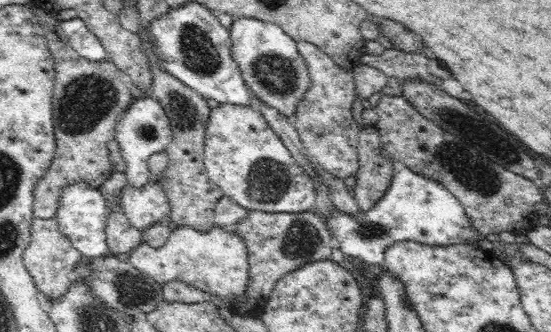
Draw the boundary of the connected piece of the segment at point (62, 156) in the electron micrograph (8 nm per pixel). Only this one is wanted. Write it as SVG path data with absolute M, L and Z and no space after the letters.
M75 52L73 62L57 60L56 84L53 94L53 130L56 153L46 170L43 180L35 186L35 208L33 216L55 219L61 208L61 194L67 186L85 182L85 188L101 190L115 171L113 157L109 155L109 144L115 141L117 124L123 112L129 108L133 96L121 69L113 61L83 59Z

